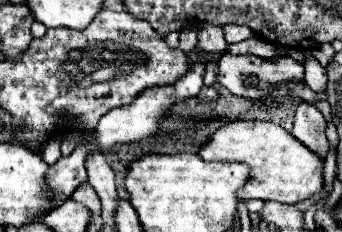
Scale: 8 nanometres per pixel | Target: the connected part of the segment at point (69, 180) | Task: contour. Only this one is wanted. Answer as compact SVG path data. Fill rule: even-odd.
M79 144L71 156L59 158L53 166L49 166L45 178L51 192L55 192L53 204L49 204L49 210L61 206L67 198L71 198L75 188L79 188L79 184L87 180L87 172L83 166L85 156L87 156L87 146Z

